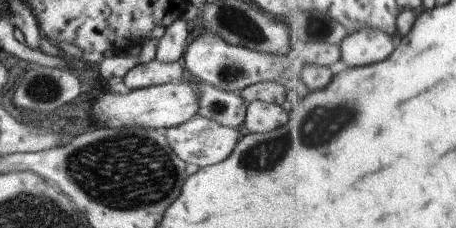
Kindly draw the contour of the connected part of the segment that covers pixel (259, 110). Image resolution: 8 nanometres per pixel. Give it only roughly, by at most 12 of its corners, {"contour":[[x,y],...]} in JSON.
{"contour":[[246,104],[242,131],[262,134],[287,120],[286,106]]}

